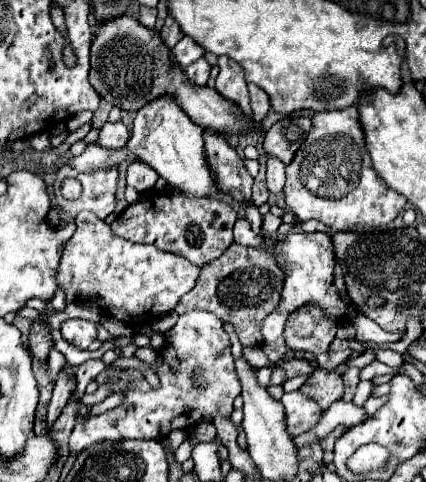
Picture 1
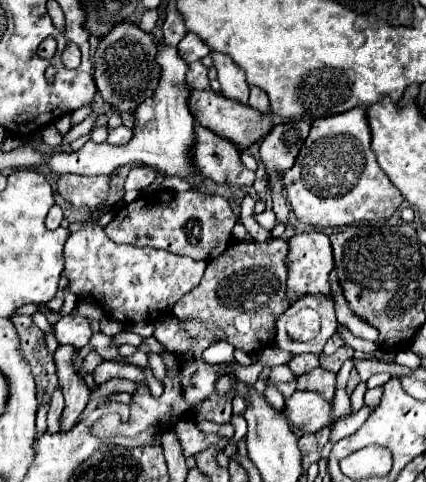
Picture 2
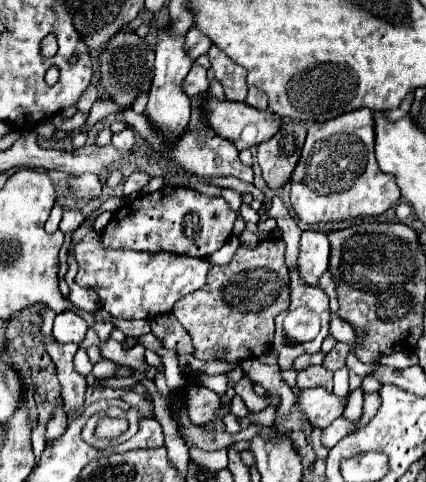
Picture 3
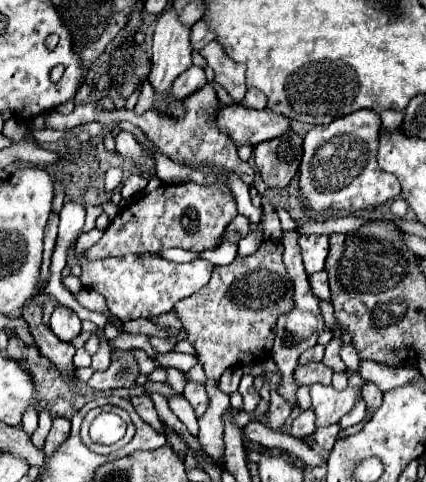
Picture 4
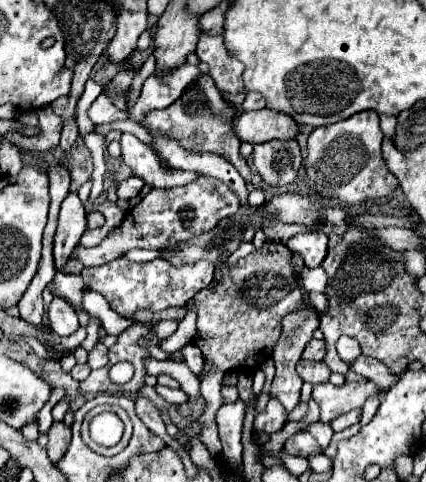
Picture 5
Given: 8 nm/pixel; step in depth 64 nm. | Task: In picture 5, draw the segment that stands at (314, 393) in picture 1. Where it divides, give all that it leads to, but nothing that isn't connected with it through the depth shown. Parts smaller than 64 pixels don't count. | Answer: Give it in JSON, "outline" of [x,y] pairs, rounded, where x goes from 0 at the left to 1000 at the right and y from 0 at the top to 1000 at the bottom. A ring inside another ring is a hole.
{"outline":[[[704,747],[695,755],[695,772],[714,793],[728,793],[728,797],[770,793],[770,780],[775,780],[775,768],[761,751],[728,751],[728,747]]]}

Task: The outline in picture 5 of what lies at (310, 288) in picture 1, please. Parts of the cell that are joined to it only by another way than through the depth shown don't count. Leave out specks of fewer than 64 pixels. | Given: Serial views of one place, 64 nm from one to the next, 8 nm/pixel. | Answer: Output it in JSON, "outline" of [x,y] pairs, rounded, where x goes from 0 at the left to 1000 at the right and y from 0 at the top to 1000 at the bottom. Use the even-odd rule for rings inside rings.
{"outline":[[[732,481],[695,485],[671,502],[671,510],[685,523],[695,523],[723,556],[742,556],[756,548],[761,531],[765,531],[765,506],[770,506],[765,490],[746,490]]]}

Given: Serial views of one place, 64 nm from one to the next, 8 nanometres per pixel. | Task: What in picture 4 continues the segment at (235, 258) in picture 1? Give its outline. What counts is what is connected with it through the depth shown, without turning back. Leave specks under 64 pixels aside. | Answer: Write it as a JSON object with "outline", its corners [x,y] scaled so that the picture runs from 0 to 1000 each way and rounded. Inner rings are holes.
{"outline":[[[620,498],[610,506],[610,515],[592,527],[592,531],[573,531],[573,535],[554,535],[545,548],[535,552],[502,552],[498,577],[493,585],[465,602],[460,610],[423,622],[413,631],[413,651],[427,664],[427,676],[441,685],[441,710],[460,722],[479,772],[484,772],[484,793],[479,805],[488,813],[493,838],[479,863],[465,867],[469,880],[469,896],[465,896],[465,917],[474,921],[479,938],[498,950],[498,954],[516,954],[526,946],[526,917],[521,917],[521,859],[526,846],[540,842],[535,817],[516,813],[512,805],[512,788],[526,776],[526,768],[535,763],[568,763],[582,755],[615,755],[634,743],[634,722],[648,697],[648,664],[657,651],[681,647],[685,643],[685,581],[676,573],[676,560],[667,556],[662,544],[662,527],[667,527],[667,510],[657,502],[643,498]]]}

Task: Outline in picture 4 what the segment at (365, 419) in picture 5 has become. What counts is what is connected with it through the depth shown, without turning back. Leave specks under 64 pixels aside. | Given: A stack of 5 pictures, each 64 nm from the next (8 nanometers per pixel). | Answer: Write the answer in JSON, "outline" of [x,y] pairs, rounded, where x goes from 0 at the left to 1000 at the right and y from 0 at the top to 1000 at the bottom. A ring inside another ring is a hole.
{"outline":[[[873,793],[854,797],[850,826],[854,826],[854,834],[859,834],[864,855],[883,855],[883,846],[897,838],[897,813],[892,813],[892,809],[887,809],[887,805],[883,805]]]}

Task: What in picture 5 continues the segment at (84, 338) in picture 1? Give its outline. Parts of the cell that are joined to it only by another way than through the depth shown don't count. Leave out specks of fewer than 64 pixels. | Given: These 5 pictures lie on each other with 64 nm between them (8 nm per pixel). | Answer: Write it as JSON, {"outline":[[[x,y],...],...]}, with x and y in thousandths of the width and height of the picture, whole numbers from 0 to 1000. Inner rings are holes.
{"outline":[[[127,614],[127,622],[113,635],[113,664],[117,664],[117,680],[136,697],[164,697],[188,676],[174,639],[155,622],[146,622],[136,614]]]}

